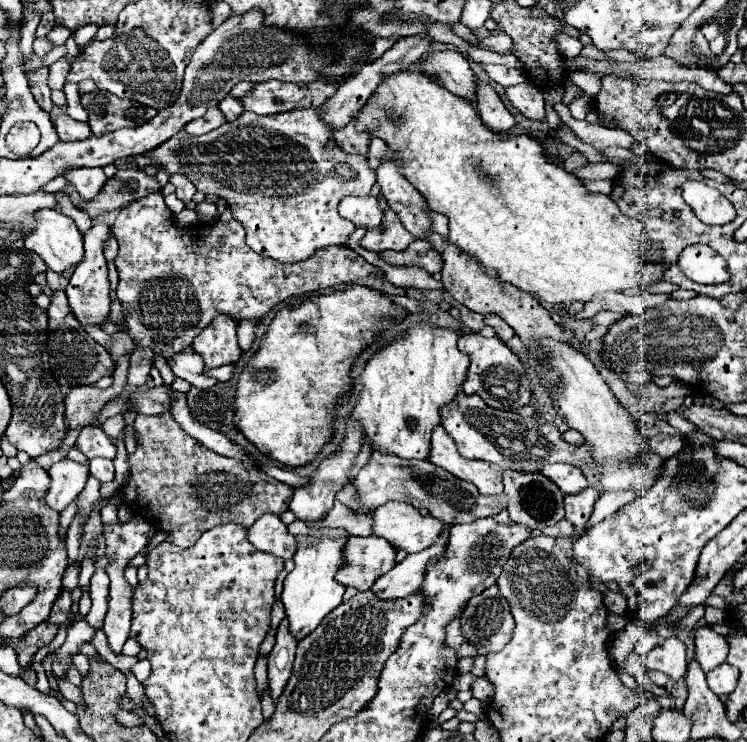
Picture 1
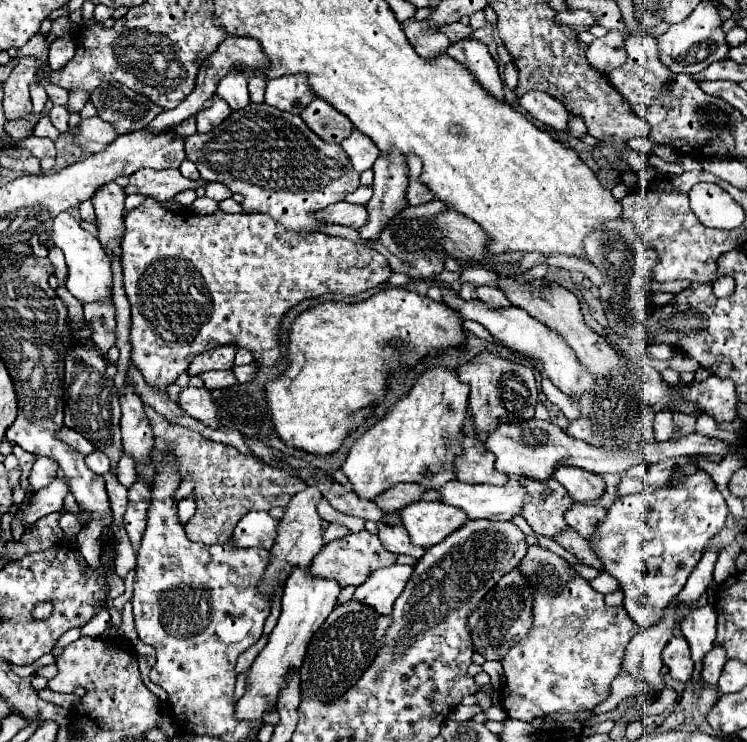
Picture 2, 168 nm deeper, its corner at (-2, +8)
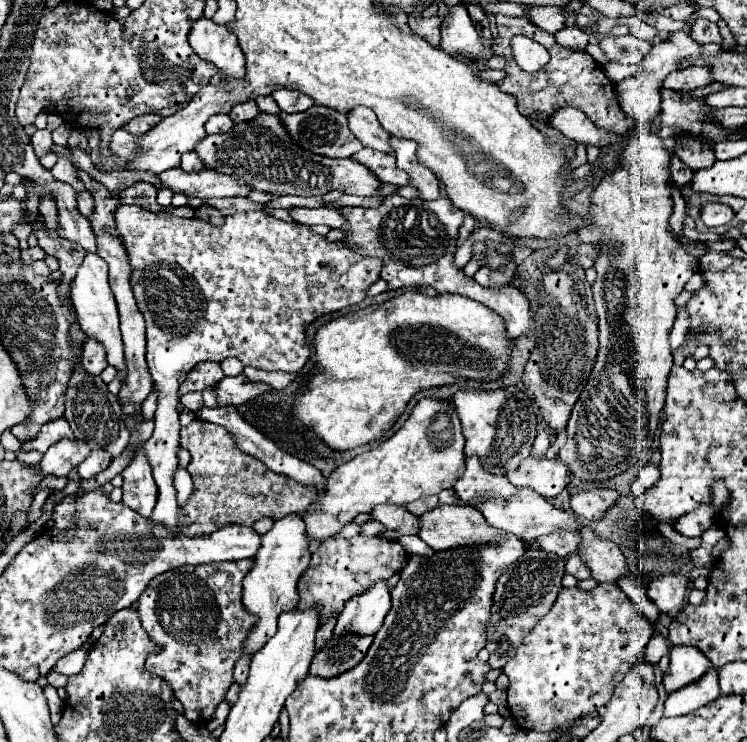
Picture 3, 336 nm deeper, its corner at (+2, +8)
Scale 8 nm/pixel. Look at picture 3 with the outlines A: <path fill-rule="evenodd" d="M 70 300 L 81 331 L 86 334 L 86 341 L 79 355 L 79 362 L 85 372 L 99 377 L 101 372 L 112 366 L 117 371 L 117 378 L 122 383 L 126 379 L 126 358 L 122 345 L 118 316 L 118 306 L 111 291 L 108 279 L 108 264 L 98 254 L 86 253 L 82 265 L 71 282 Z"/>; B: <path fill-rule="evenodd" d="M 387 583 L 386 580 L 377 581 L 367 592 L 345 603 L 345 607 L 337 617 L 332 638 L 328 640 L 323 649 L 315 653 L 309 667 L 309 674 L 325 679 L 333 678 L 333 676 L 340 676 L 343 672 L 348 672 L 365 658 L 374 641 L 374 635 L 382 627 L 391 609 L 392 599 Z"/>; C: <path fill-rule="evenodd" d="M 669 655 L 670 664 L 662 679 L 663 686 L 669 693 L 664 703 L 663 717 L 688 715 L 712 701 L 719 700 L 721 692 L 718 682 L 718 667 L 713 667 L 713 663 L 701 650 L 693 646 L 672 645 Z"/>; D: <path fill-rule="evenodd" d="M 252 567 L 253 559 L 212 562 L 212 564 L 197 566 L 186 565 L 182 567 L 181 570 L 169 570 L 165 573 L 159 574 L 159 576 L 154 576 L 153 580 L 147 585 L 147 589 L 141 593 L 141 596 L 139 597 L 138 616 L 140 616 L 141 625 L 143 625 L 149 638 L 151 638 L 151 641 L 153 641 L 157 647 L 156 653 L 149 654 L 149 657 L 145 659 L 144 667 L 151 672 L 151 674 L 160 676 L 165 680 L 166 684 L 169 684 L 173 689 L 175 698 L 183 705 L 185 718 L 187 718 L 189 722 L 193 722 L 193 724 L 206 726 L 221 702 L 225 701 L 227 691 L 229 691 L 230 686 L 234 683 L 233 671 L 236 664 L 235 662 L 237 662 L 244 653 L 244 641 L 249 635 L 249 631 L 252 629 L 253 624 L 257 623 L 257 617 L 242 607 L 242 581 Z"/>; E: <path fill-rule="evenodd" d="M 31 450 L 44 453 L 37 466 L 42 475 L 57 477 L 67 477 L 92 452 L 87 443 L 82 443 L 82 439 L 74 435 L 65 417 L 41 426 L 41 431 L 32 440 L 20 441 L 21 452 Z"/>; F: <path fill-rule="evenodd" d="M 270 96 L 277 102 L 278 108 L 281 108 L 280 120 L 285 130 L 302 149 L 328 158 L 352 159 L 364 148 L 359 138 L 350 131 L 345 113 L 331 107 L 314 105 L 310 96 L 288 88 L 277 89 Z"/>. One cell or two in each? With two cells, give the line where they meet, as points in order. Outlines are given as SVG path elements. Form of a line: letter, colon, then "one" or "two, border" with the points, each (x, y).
A: two, border (86, 339), (94, 339), (101, 345), (108, 364)
B: two, border (333, 635), (339, 636), (346, 633), (373, 635)
C: two, border (712, 667), (695, 682), (669, 693)
D: one
E: two, border (77, 437), (59, 439), (44, 453)
F: two, border (314, 105), (303, 111), (282, 113)

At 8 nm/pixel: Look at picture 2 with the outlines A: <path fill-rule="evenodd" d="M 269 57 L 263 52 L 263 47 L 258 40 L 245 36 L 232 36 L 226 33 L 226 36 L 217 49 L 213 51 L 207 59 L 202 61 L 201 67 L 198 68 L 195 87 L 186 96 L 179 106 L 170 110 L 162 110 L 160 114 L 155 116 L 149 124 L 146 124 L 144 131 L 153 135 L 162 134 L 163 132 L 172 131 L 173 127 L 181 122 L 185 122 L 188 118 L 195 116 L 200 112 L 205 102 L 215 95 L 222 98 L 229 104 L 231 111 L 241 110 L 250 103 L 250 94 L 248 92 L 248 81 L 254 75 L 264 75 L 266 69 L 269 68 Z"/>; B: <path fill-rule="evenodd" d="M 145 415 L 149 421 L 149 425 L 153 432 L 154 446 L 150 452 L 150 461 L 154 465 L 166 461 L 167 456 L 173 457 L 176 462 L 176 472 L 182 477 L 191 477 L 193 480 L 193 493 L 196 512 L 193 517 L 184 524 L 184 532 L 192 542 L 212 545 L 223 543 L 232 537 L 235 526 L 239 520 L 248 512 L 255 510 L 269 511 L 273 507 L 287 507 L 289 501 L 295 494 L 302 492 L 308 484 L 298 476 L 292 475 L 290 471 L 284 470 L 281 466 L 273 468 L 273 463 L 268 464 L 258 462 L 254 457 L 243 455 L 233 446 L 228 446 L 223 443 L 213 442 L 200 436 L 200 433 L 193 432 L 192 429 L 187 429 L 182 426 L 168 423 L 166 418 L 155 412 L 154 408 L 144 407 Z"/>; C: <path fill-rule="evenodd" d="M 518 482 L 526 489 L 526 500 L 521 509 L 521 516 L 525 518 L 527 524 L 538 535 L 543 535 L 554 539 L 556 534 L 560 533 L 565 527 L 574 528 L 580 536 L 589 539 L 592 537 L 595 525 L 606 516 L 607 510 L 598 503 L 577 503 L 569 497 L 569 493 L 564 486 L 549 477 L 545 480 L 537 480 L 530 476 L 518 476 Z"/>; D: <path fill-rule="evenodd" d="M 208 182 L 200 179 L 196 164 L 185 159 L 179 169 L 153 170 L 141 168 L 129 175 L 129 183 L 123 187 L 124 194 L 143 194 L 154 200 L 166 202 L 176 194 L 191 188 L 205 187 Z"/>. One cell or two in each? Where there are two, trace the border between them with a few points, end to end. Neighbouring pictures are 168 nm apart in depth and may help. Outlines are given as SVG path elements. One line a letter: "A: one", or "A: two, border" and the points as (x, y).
A: two, border (254, 74), (247, 71), (230, 70), (216, 84), (216, 94)
B: one
C: two, border (573, 500), (563, 514), (567, 524)
D: two, border (179, 169), (187, 178), (200, 179)

